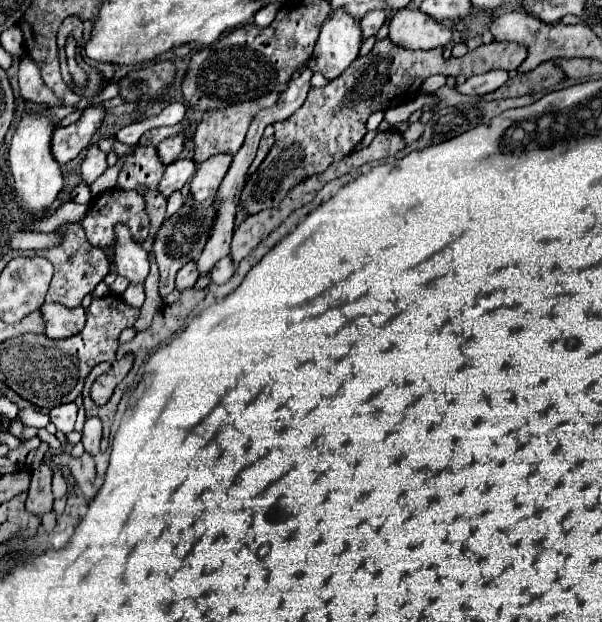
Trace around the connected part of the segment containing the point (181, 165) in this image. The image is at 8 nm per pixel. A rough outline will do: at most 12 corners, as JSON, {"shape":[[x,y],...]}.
{"shape":[[188,158],[172,162],[158,190],[170,196],[196,172]]}

